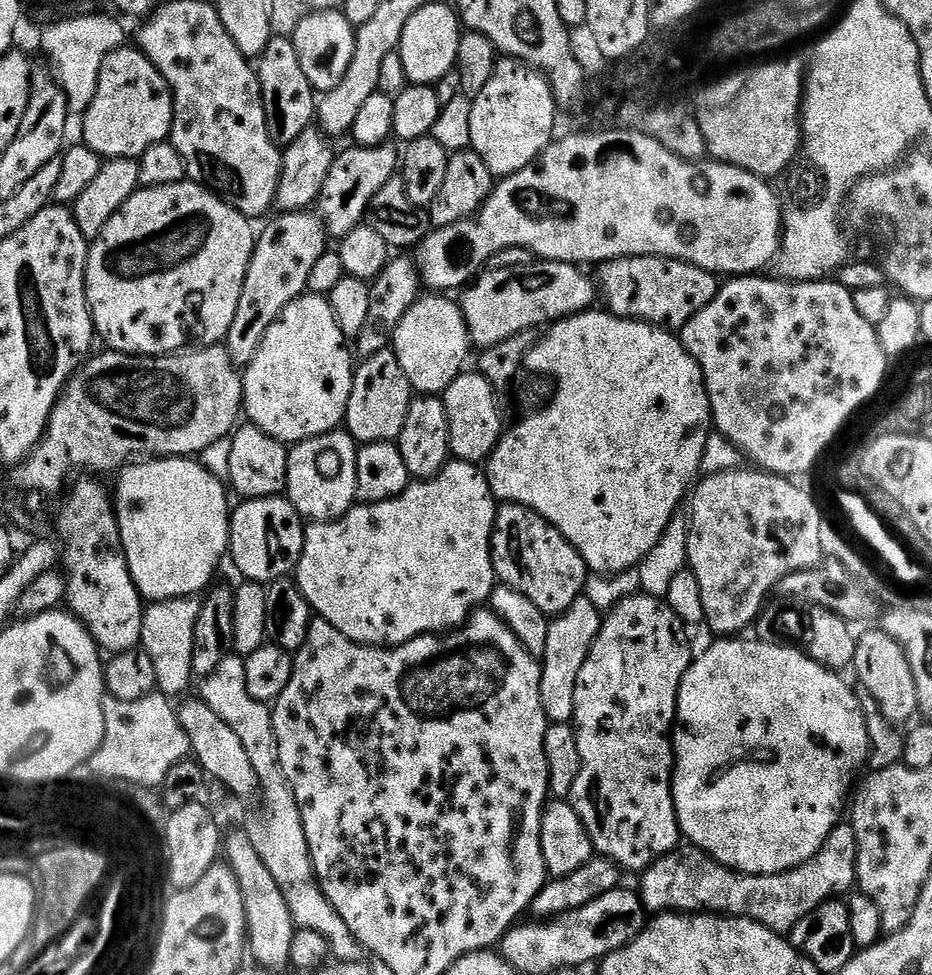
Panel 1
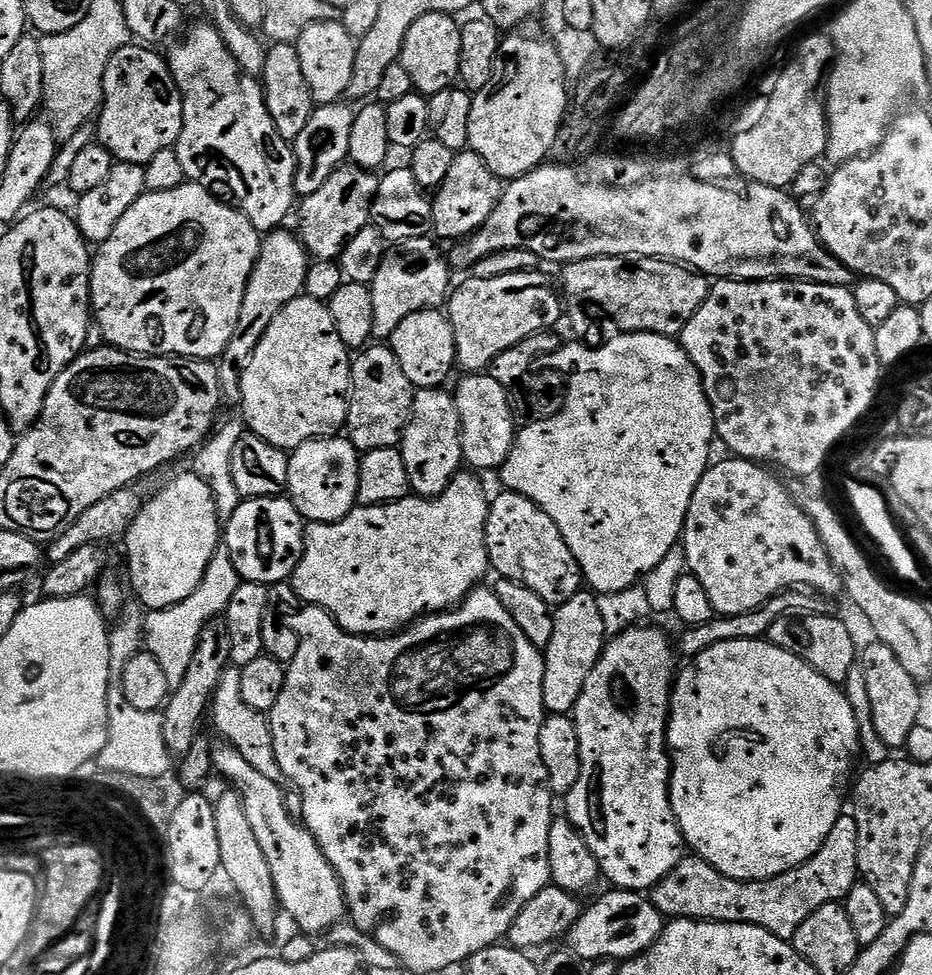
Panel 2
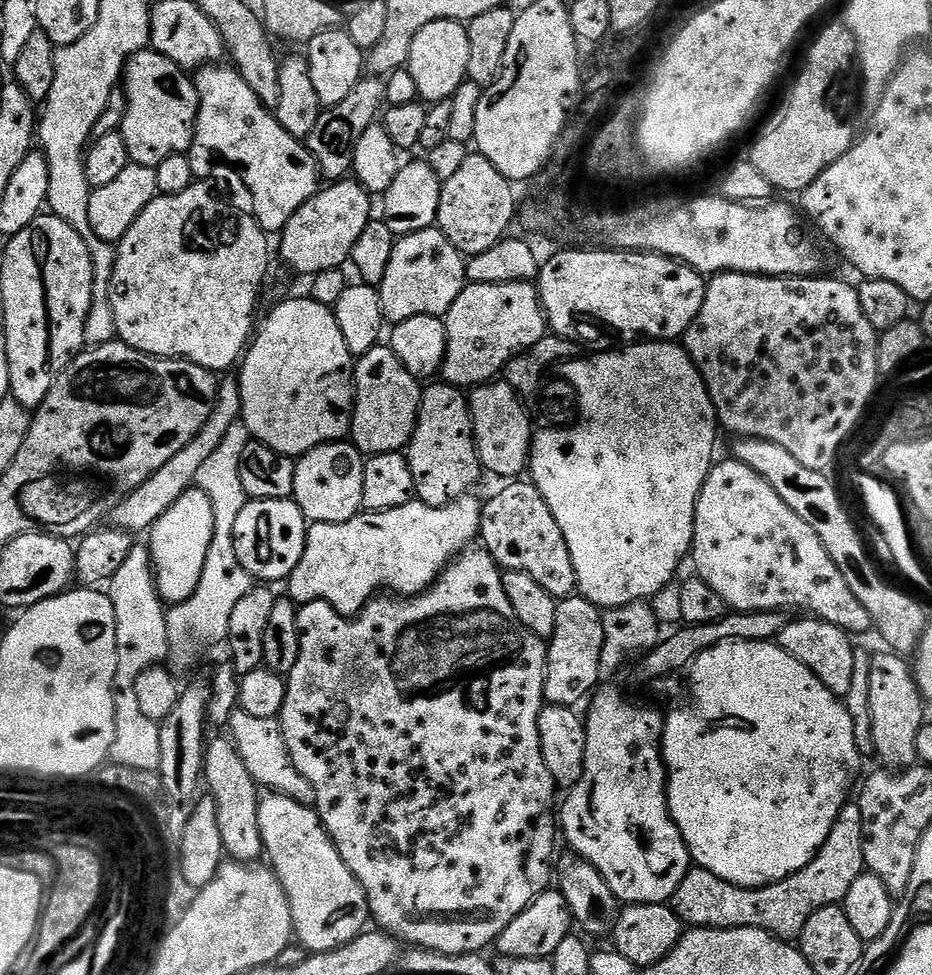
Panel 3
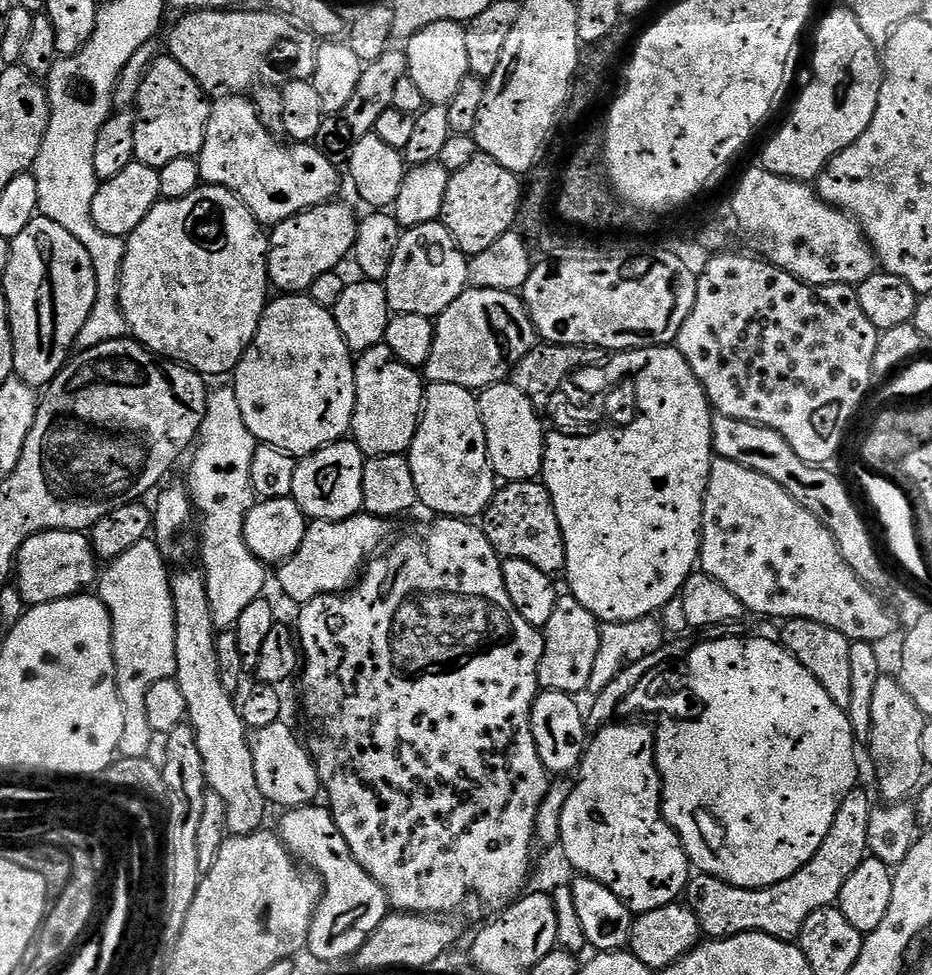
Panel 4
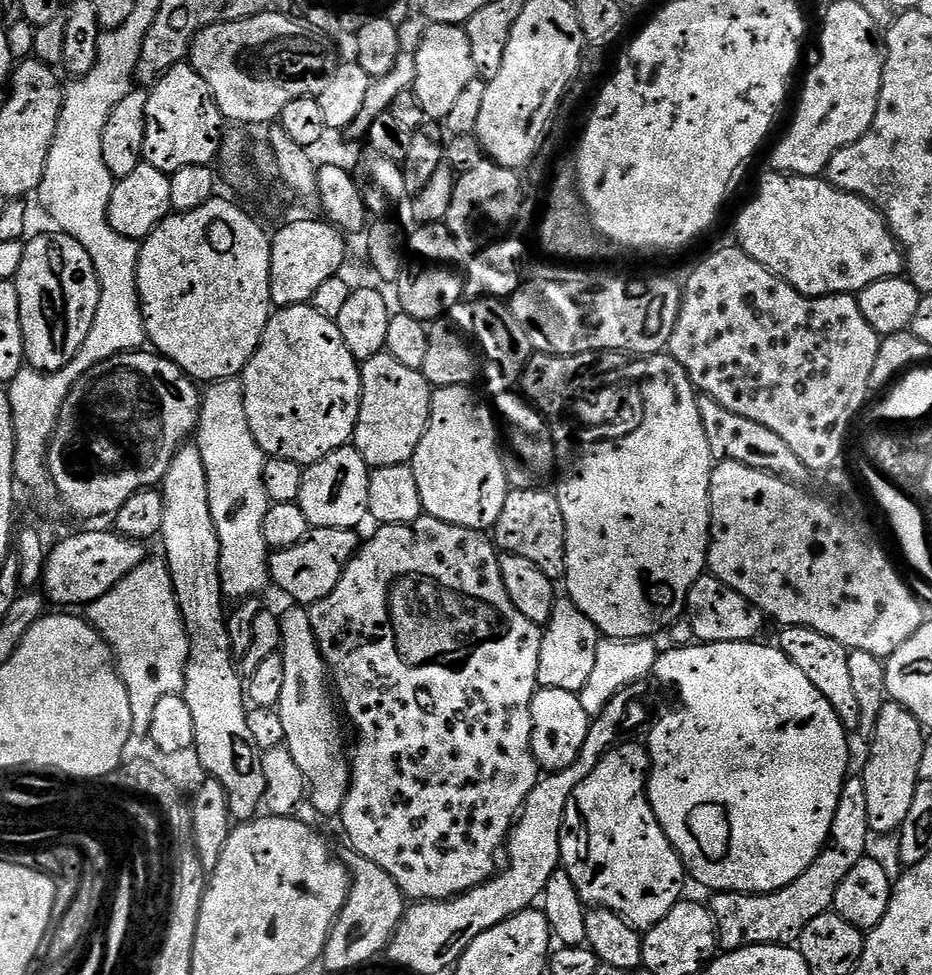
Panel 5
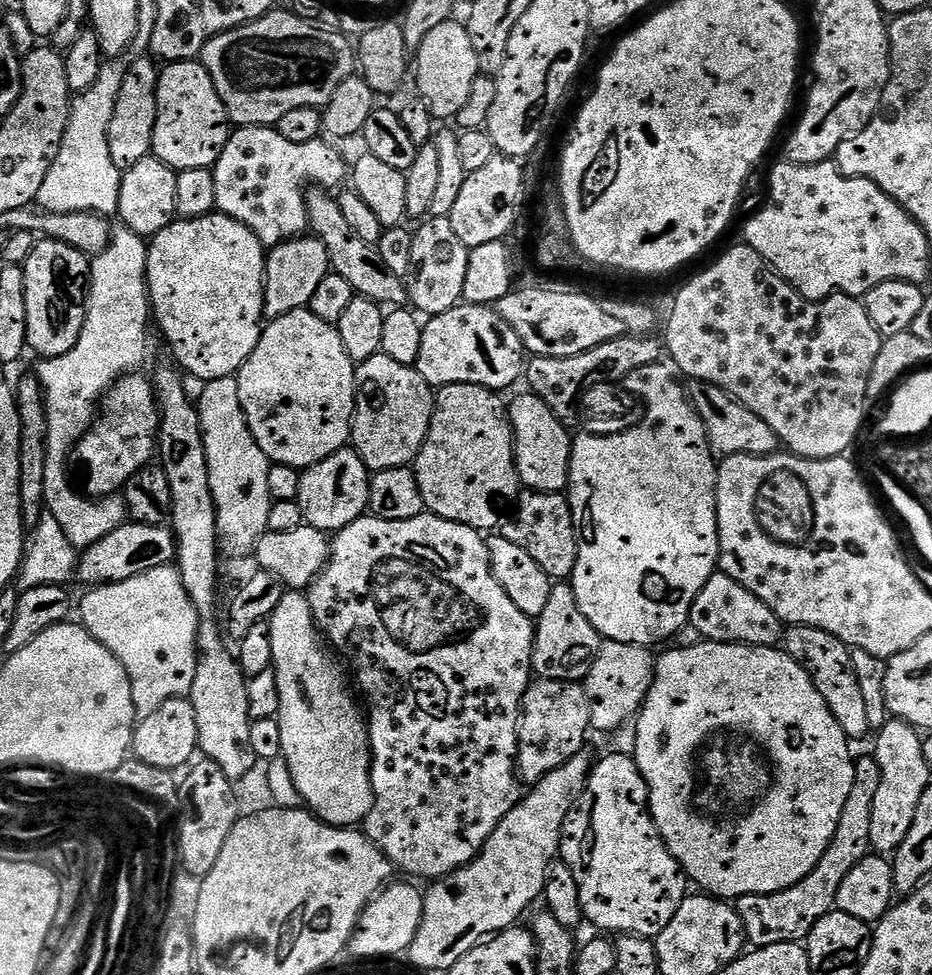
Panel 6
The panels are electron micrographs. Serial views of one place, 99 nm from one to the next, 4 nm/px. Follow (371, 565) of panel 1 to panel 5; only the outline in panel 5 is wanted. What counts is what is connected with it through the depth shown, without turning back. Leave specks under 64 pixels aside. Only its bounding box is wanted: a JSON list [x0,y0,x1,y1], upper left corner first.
[268,528,362,606]

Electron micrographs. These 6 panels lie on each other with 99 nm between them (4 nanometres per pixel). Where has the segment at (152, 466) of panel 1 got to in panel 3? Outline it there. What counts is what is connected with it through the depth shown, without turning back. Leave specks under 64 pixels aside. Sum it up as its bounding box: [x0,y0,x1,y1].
[146,487,214,605]

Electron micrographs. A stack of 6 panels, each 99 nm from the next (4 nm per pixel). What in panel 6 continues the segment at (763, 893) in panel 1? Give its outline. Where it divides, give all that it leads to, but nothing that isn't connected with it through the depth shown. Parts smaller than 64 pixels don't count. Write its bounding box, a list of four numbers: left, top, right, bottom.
[734,755,880,949]

